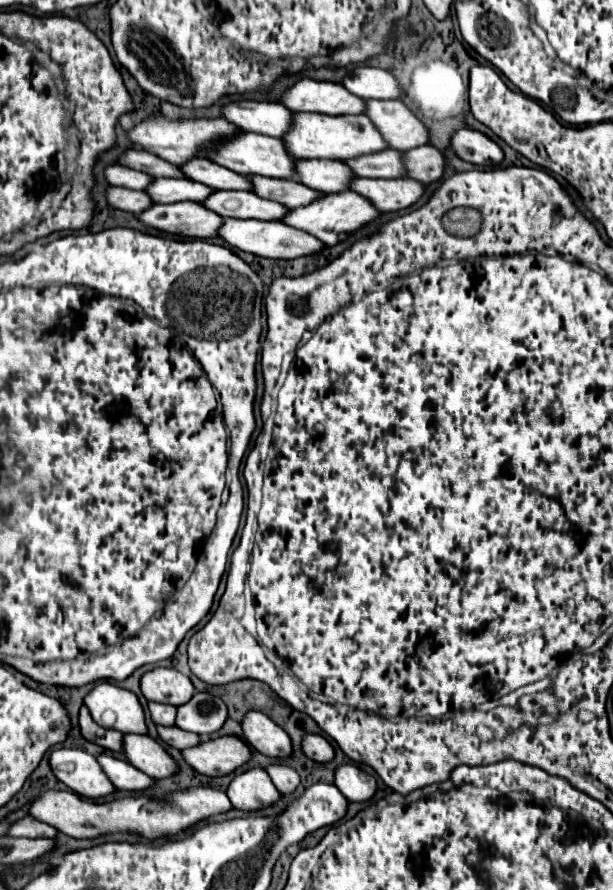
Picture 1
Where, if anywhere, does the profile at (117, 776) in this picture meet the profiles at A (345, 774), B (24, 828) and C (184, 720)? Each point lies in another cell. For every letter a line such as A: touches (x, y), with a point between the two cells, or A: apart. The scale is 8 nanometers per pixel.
A: apart
B: apart
C: apart

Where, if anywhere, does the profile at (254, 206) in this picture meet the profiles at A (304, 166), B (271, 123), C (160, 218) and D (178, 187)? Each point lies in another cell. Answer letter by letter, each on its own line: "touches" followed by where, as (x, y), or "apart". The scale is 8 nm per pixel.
A: apart
B: apart
C: touches (213, 210)
D: touches (207, 197)

